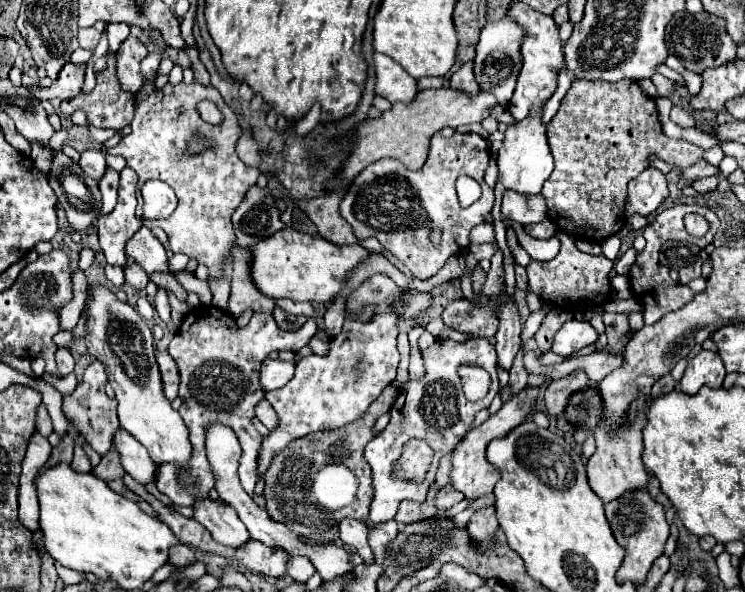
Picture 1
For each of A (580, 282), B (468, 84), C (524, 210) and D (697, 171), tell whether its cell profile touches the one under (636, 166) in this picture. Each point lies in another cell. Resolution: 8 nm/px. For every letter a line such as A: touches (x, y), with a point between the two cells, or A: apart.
A: touches (566, 232)
B: apart
C: touches (545, 204)
D: touches (698, 161)

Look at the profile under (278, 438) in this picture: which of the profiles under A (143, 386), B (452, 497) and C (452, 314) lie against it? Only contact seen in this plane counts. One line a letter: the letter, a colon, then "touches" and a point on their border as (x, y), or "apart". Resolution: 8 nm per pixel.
A: apart
B: apart
C: apart

